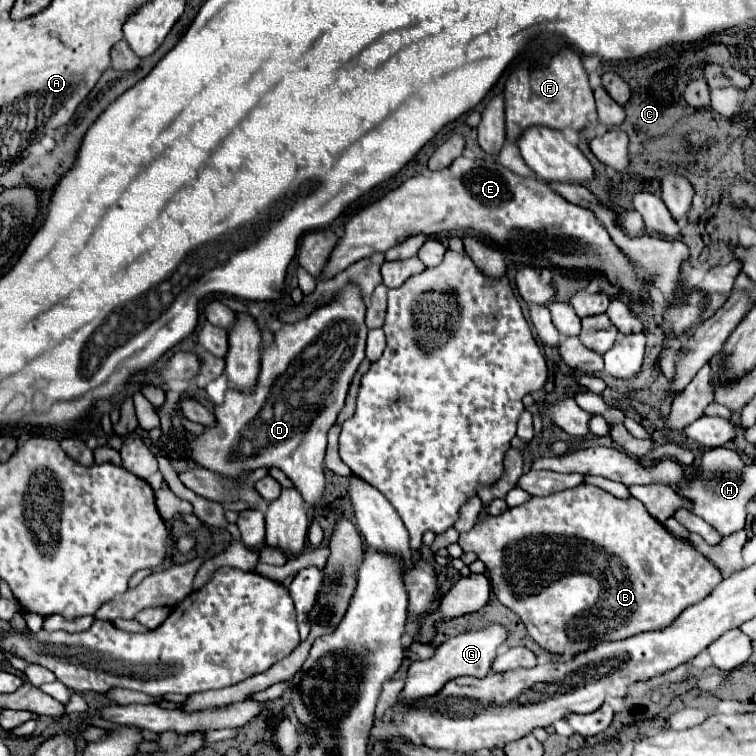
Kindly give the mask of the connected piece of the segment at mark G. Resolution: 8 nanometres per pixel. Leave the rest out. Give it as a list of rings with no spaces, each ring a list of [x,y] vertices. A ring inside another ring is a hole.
[[[486,625],[486,627],[476,627],[468,629],[460,635],[448,637],[444,643],[436,645],[436,651],[430,659],[426,661],[414,661],[408,669],[406,675],[406,687],[400,693],[406,701],[422,699],[436,695],[440,687],[444,687],[446,681],[460,677],[460,675],[472,675],[472,677],[486,677],[492,671],[492,663],[496,659],[498,647],[508,639],[508,629],[504,625]]]

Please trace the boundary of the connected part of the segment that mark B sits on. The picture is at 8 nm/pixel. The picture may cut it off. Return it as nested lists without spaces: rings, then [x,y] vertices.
[[[578,485],[574,489],[566,489],[566,491],[548,495],[548,497],[530,497],[526,503],[522,503],[514,509],[506,509],[504,513],[500,513],[496,517],[486,517],[484,521],[478,521],[470,531],[460,533],[458,545],[464,551],[474,551],[478,555],[478,559],[486,565],[486,571],[488,571],[496,599],[504,607],[516,611],[522,617],[532,639],[542,649],[546,649],[550,653],[558,653],[558,655],[564,655],[564,653],[576,655],[578,651],[584,651],[586,647],[594,647],[600,641],[626,639],[626,637],[636,635],[636,633],[668,627],[686,607],[702,601],[722,581],[720,571],[702,553],[698,553],[692,547],[692,543],[682,541],[682,539],[674,539],[666,531],[666,527],[660,521],[656,521],[638,499],[632,499],[632,497],[630,499],[618,499],[612,493],[608,493],[600,487],[594,487],[594,485]]]

